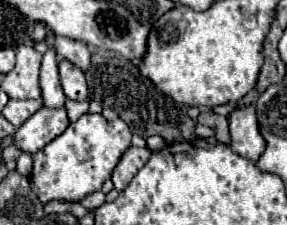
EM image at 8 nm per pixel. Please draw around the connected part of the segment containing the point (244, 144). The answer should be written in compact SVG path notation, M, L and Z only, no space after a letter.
M247 105L231 111L229 129L231 129L231 149L245 159L257 161L265 151L265 139L259 133L255 107Z

